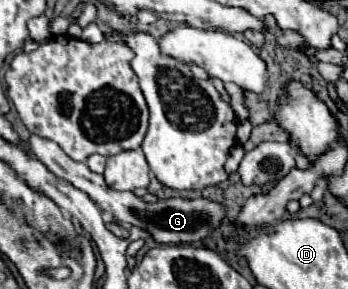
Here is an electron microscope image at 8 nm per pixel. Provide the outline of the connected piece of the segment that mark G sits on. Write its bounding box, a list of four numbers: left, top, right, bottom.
[30,135,228,245]

